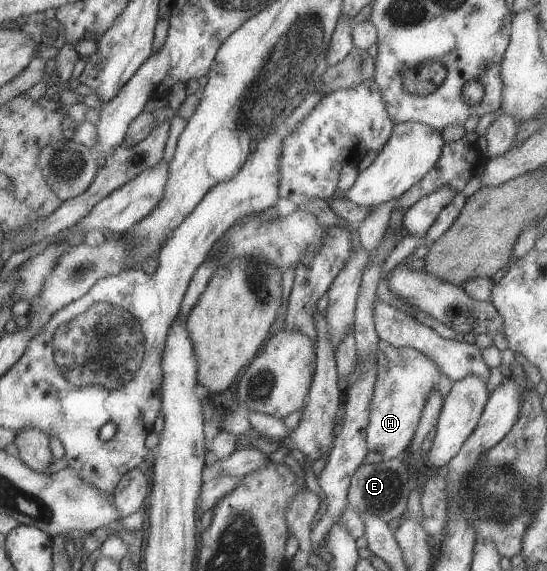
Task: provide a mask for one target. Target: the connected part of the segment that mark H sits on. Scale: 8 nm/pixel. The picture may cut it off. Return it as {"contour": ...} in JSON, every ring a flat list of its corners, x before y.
{"contour":[[382,341,378,342,377,366,364,439,366,451,374,451,382,460,387,460,400,457,408,449,420,419,420,411,437,384,440,373,436,363,432,363,426,355,422,355,416,349,394,347]]}

